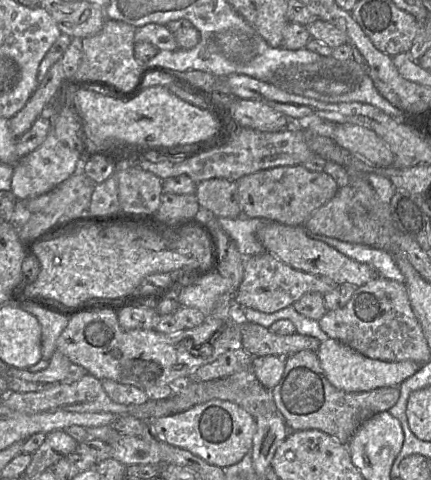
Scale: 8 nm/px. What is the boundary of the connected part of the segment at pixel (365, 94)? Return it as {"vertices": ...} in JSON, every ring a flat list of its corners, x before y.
{"vertices":[[367,74,353,91,335,97,335,103,340,102,361,102,371,104,392,117,405,120,409,125,413,124,407,114,404,114,399,108,392,105,379,93]]}

